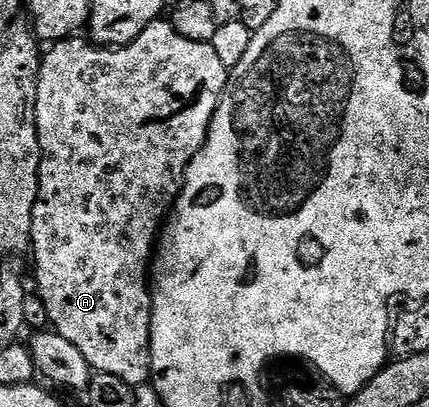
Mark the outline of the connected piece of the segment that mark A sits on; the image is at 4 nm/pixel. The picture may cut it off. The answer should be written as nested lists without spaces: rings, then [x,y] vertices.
[[[159,18],[152,21],[130,44],[120,48],[95,46],[82,38],[67,38],[57,41],[50,53],[41,57],[38,66],[38,93],[36,94],[36,126],[40,142],[40,174],[38,175],[38,197],[32,210],[32,257],[34,256],[34,280],[38,283],[36,295],[48,310],[50,328],[59,336],[68,338],[84,358],[88,358],[94,372],[112,374],[132,386],[151,383],[150,375],[150,293],[148,273],[152,268],[152,257],[156,237],[178,199],[182,180],[186,176],[192,158],[202,149],[210,123],[218,109],[222,92],[226,89],[228,70],[216,55],[213,43],[192,42],[176,34],[169,22]]]

